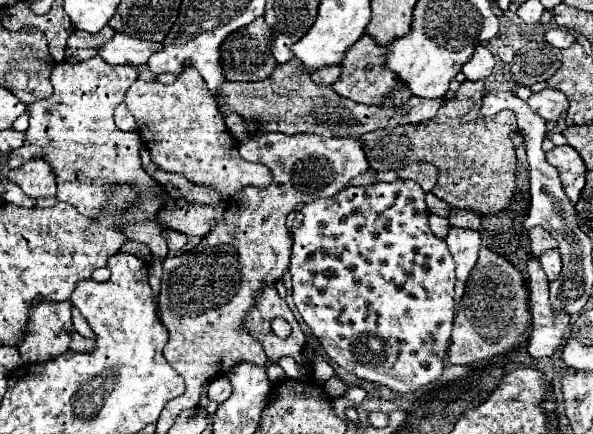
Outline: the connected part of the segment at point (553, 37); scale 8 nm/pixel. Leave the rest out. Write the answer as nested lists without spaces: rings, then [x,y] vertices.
[[[549,29],[545,33],[545,39],[547,39],[547,43],[551,43],[557,49],[565,49],[575,41],[575,37],[567,29]]]

